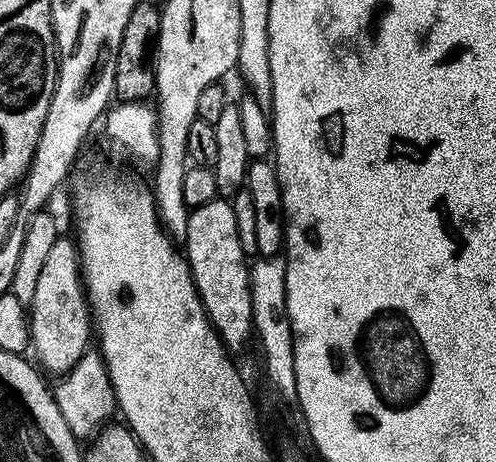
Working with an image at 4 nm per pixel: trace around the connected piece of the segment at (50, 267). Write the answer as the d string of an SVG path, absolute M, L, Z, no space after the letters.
M64 236L57 237L46 255L46 264L38 268L38 284L32 286L30 297L28 336L31 353L36 353L35 361L49 375L63 376L89 349L88 338L90 342L90 307L80 272L78 246L73 239L71 242Z

